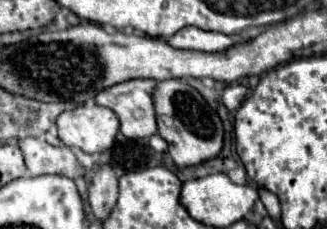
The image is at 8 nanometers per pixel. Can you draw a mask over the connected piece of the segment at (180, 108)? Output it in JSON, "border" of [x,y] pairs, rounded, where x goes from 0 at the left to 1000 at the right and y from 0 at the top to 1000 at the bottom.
{"border":[[[550,345],[489,354],[471,397],[483,581],[514,624],[514,668],[544,729],[581,729],[667,686],[685,633],[685,546],[624,424]]]}

